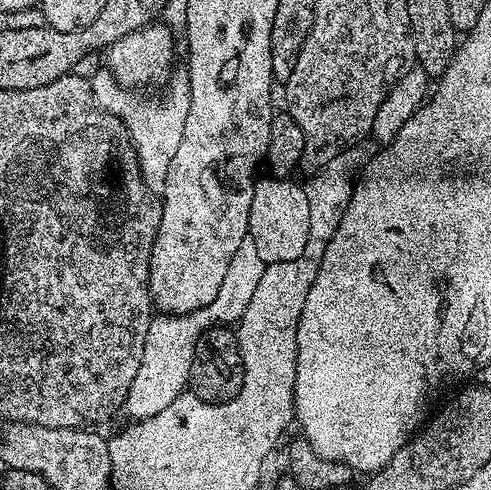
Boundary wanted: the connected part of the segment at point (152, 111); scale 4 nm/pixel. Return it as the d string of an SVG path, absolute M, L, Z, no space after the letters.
M175 70L168 80L170 88L166 91L166 96L159 103L150 103L147 107L138 107L134 111L134 120L129 120L128 130L130 142L134 144L134 149L138 153L138 165L142 168L142 180L146 182L148 190L160 193L164 189L166 180L166 170L176 157L176 149L180 149L180 137L184 133L184 121L188 117L188 105L190 104L190 76L185 70Z

